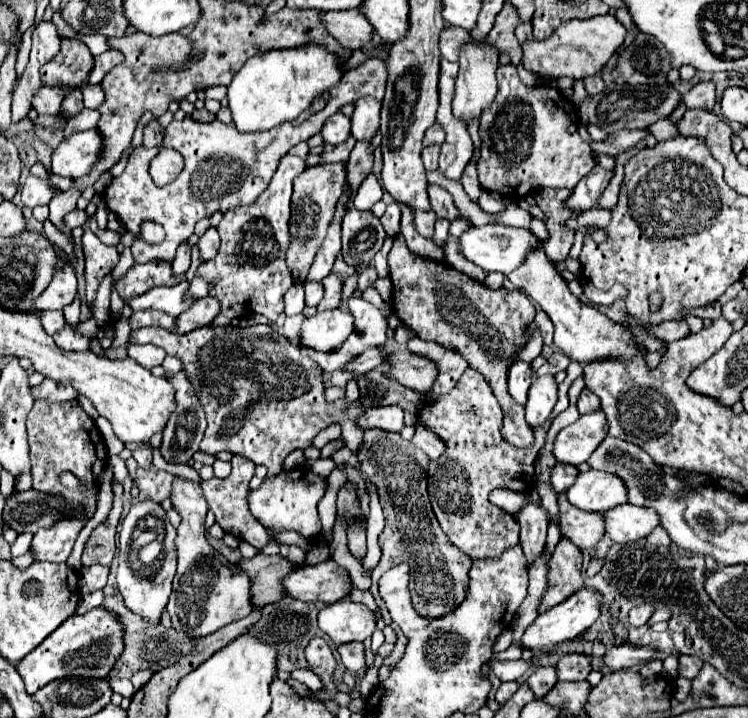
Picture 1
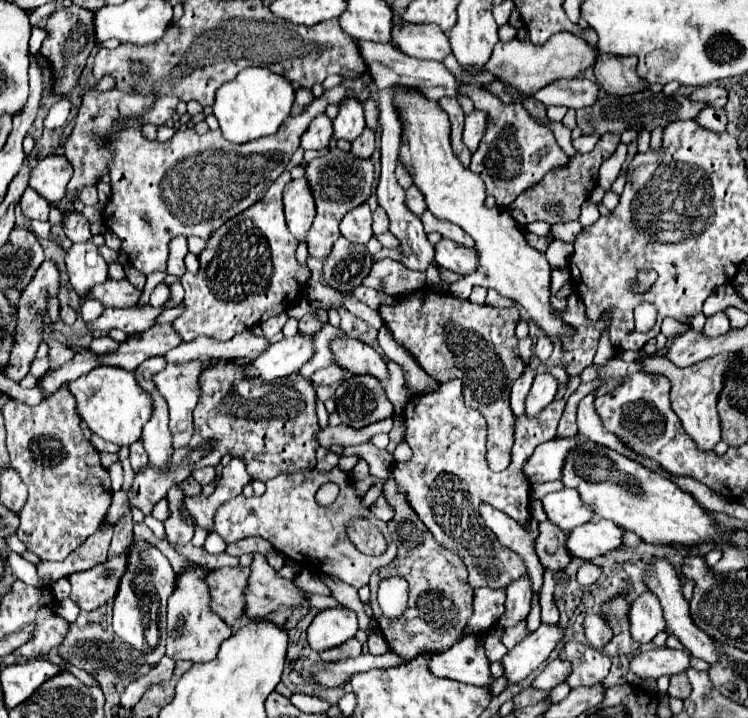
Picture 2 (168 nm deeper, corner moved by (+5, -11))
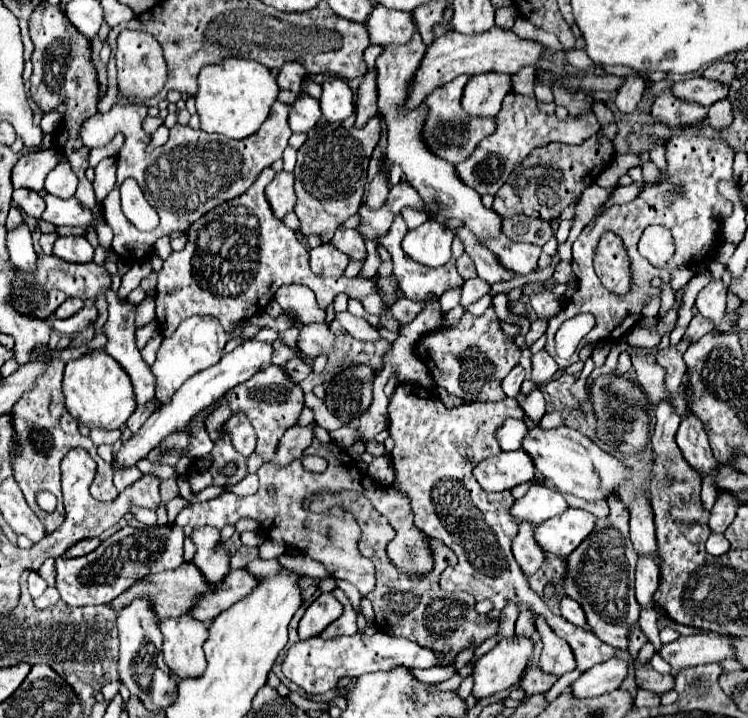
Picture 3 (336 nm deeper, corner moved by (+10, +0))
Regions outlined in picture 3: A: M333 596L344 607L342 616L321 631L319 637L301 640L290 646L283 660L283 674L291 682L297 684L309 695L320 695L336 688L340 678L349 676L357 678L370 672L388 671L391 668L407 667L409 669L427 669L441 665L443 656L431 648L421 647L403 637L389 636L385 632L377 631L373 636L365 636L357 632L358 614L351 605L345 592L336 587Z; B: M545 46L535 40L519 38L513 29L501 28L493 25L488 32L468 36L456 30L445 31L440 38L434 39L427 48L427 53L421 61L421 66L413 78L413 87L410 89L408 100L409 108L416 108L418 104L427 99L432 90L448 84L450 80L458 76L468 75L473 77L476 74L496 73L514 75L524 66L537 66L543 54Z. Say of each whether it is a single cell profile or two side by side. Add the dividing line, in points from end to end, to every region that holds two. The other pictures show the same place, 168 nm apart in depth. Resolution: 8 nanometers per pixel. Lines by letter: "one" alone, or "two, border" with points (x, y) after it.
A: two, border (358, 633), (335, 635), (328, 639), (317, 637)
B: one

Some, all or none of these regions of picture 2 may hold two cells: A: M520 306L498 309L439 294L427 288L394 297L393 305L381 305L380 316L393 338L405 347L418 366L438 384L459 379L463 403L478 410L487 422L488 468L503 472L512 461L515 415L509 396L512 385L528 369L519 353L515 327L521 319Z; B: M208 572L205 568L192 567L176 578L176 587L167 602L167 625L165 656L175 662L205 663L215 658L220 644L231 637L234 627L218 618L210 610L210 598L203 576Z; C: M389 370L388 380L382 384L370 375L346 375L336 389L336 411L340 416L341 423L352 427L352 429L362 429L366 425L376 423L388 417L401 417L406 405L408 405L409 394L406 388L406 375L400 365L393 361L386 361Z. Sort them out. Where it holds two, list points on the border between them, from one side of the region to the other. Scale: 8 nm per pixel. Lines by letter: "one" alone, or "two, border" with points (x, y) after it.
A: one
B: one
C: two, border (382, 384), (385, 396), (393, 407), (395, 415)

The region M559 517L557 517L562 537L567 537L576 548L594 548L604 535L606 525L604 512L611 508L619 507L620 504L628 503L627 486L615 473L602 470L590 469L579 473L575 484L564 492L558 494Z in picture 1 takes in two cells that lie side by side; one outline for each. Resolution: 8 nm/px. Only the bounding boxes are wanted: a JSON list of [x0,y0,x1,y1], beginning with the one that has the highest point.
[[566,469,628,513],[557,491,606,548]]

